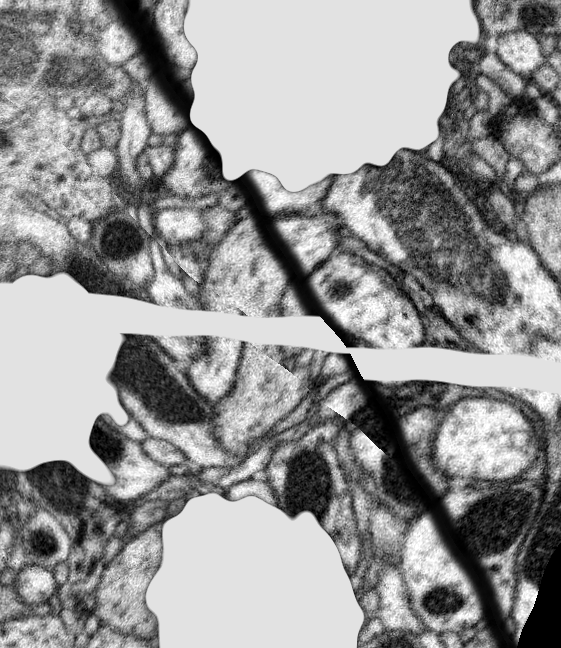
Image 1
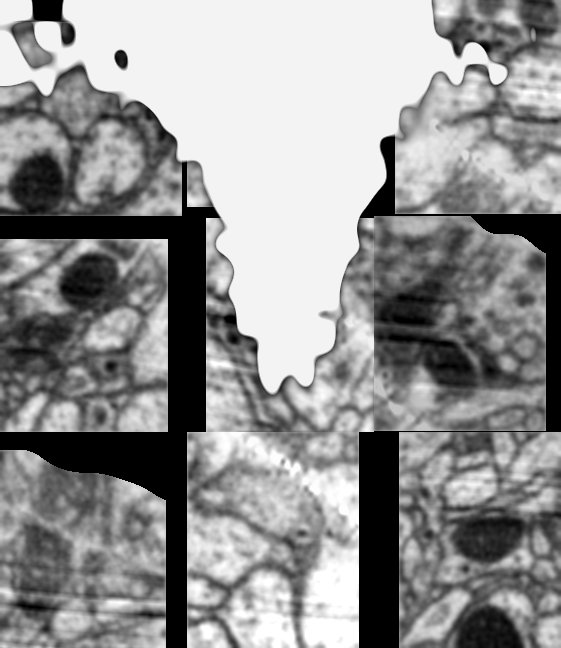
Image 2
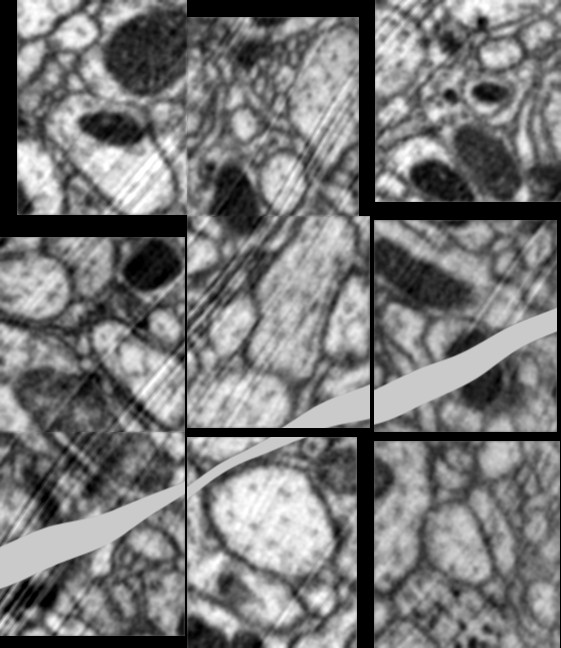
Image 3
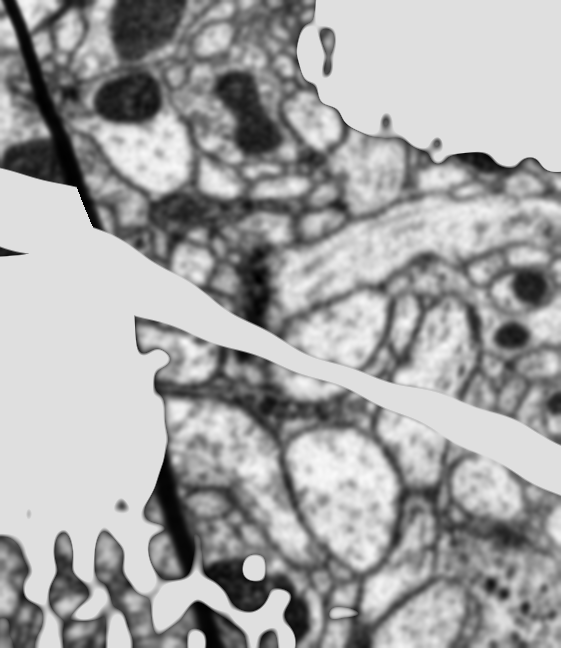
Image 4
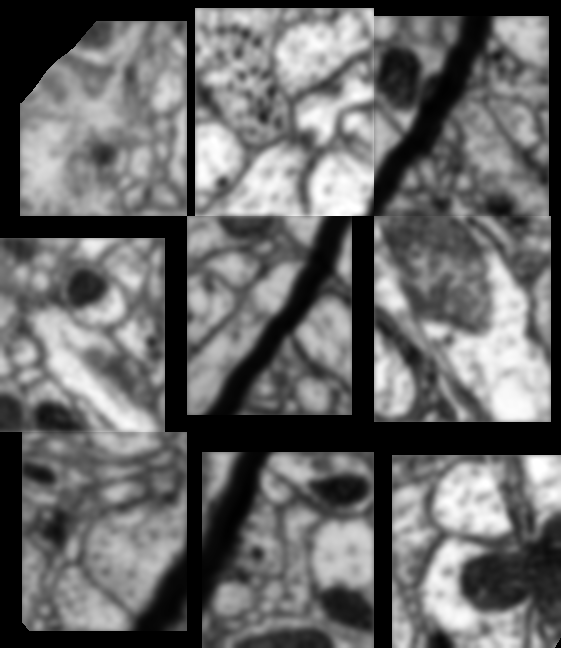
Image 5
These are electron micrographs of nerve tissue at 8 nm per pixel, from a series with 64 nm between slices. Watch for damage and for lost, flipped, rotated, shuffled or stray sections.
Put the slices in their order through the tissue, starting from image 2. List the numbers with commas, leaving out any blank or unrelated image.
2, 1, 3, 5, 4

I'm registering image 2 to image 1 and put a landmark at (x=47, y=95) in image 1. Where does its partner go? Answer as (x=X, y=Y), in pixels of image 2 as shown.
(x=19, y=536)

